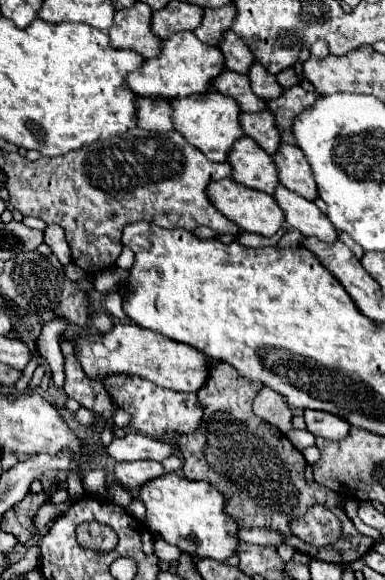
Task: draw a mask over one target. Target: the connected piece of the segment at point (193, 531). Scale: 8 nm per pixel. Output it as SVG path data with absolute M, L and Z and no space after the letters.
M167 473L147 481L141 487L139 499L147 507L147 527L181 551L197 555L199 559L209 557L215 561L225 561L237 553L239 523L225 513L227 499L213 485Z

